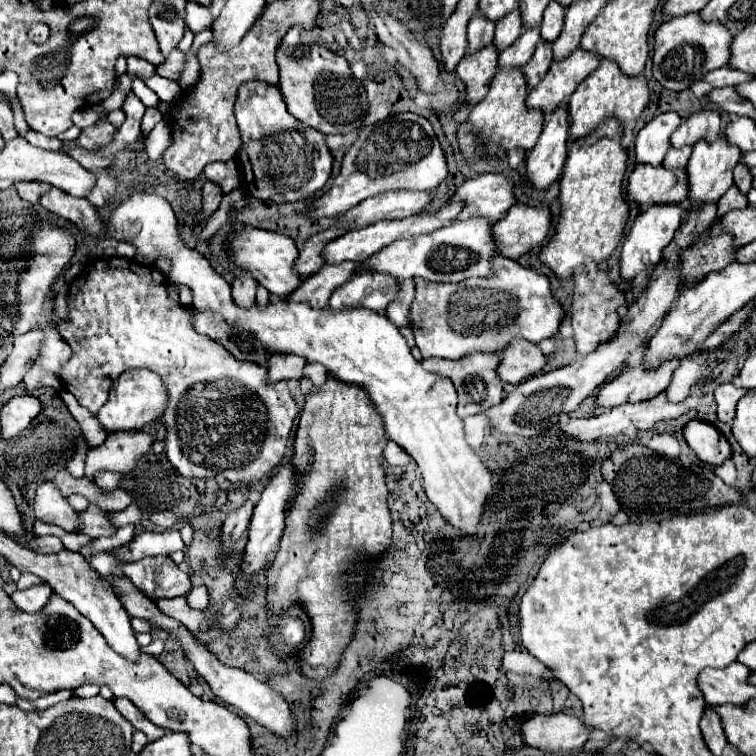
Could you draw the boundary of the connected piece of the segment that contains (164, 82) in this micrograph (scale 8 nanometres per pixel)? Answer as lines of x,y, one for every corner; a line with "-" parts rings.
153,75
151,79
145,81
145,85
151,87
151,89
159,95
159,99
161,99
161,101
167,101
167,103
175,101
177,95
181,93
181,87
179,87
177,81
167,79
167,77
161,77
161,75

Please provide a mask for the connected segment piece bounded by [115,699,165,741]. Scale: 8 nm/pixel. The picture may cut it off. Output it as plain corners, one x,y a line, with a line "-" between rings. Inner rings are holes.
117,699
117,701
115,701
115,707
117,707
117,711
119,711
135,729
143,731
143,733
149,737
149,741
159,739
159,737
165,735
165,729
153,725
139,709
137,709
133,703
129,703
127,699

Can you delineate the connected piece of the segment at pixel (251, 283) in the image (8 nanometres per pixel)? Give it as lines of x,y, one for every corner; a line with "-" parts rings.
241,271
237,275
237,279
233,281
233,299
237,299
237,303
241,307
249,307
255,303
255,289
257,289
257,279
251,275
251,271

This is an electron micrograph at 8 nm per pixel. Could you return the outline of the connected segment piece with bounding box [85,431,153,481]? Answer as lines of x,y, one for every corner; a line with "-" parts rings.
111,433
103,445
89,449
85,459
85,477
93,481
99,471
107,471
107,467
119,465
129,465
131,471
137,459
149,451
151,441
153,439
147,433

